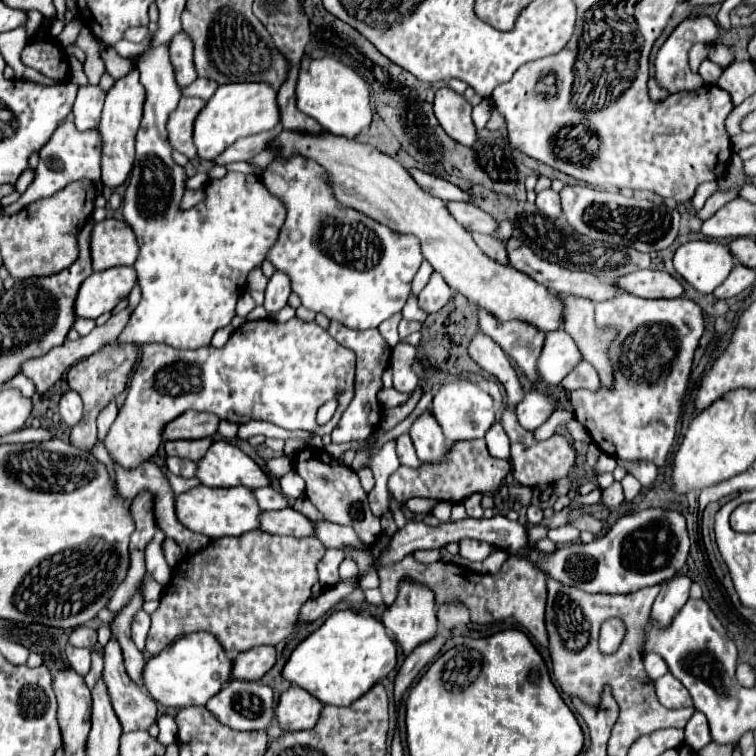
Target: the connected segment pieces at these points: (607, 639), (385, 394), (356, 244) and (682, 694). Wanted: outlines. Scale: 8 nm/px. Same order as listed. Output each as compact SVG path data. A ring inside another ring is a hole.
M608 618L600 628L598 646L604 650L604 654L612 654L614 650L618 650L624 636L626 636L624 622L620 618Z
M382 388L382 390L378 392L378 400L382 402L384 408L392 408L392 406L402 404L402 402L406 400L406 396L410 396L410 394L402 394L402 392L394 390L394 388Z
M300 154L274 160L262 172L260 182L286 208L286 222L266 260L288 274L292 292L298 294L304 308L356 330L378 328L404 308L412 278L424 260L418 238L398 234L342 206L334 198L326 170Z
M664 674L662 678L658 678L654 682L654 688L656 688L656 694L658 694L660 704L666 706L666 708L692 706L692 698L690 698L688 690L672 674Z

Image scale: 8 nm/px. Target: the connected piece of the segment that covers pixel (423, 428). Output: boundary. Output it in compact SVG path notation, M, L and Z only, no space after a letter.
M424 410L412 422L410 436L418 452L418 458L422 462L440 462L440 458L448 450L448 442L442 434L442 428L438 426L438 422L434 422L434 416L430 414L430 410Z

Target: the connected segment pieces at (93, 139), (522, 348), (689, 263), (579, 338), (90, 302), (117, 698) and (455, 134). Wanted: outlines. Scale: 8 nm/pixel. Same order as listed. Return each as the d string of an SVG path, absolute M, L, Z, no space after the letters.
M64 120L62 126L58 126L58 130L52 134L52 138L38 152L40 164L36 168L34 182L20 196L18 204L26 206L30 202L50 198L52 194L56 194L58 190L62 190L70 182L76 182L76 180L82 180L82 178L92 180L92 182L100 180L100 150L102 150L102 140L100 140L98 130L80 132L80 130L76 130L72 120Z
M476 306L478 310L478 328L488 334L494 342L500 344L500 348L518 364L518 368L522 370L522 374L532 382L532 386L538 386L538 354L542 352L542 342L546 338L544 330L538 330L536 326L530 326L528 322L498 322L498 318L494 318L494 314L490 314L488 310L482 310L480 306Z
M694 240L678 246L674 254L676 272L698 292L710 294L720 286L734 266L734 258L724 244Z
M562 296L564 308L562 308L562 328L574 338L578 348L582 350L584 360L588 360L602 384L606 388L612 388L614 374L612 374L612 362L608 356L610 342L614 342L618 330L616 328L598 328L594 322L594 302L588 298L578 296Z
M114 266L102 272L92 272L80 286L76 302L74 302L74 314L76 318L92 318L96 320L100 314L110 312L122 298L126 298L136 284L136 270L130 266Z
M114 638L104 648L102 676L108 686L108 694L112 698L112 706L122 724L122 730L148 730L158 716L156 702L138 682L134 684L126 674L122 666L122 650L118 648L118 642Z
M440 88L434 98L434 114L444 128L444 132L462 146L472 146L476 142L476 128L470 118L472 106L462 96L450 88Z

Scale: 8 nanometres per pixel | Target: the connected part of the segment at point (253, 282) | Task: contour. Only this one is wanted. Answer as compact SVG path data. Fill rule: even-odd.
M252 270L248 274L248 284L246 284L246 290L262 290L266 288L266 276L260 272L260 270Z

